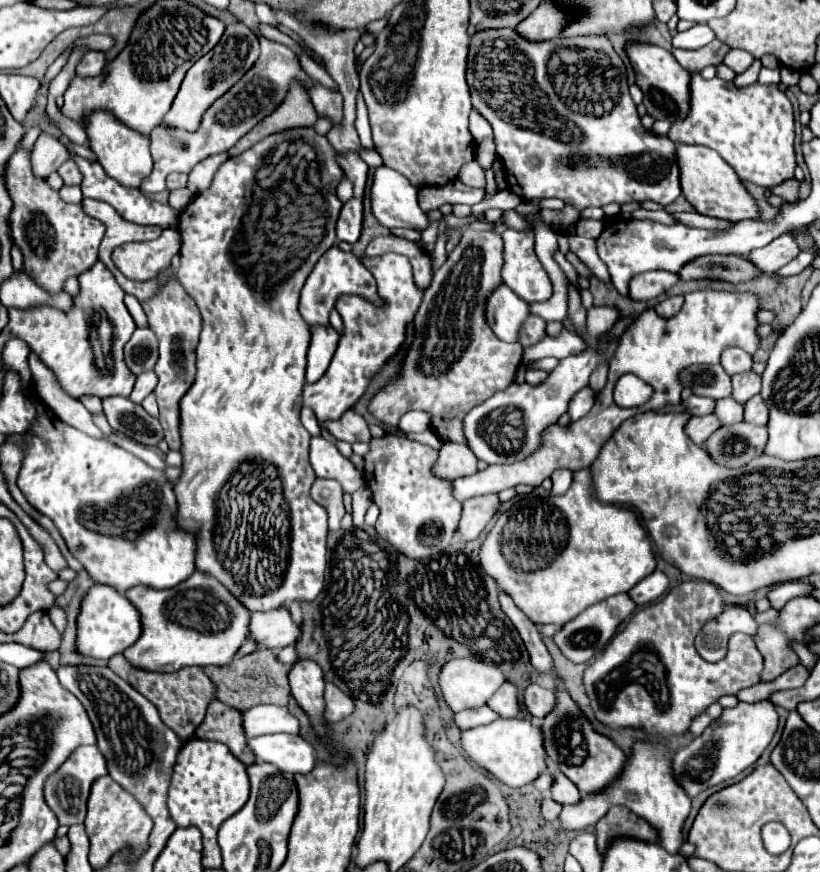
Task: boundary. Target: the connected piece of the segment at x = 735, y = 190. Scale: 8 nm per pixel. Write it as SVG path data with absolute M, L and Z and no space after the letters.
M677 142L675 156L679 162L679 180L681 180L683 196L695 206L699 214L707 214L707 216L715 216L715 218L723 218L731 222L739 222L745 218L759 218L755 200L745 190L735 170L731 170L731 166L727 166L727 162L723 162L723 158L715 154L715 150Z

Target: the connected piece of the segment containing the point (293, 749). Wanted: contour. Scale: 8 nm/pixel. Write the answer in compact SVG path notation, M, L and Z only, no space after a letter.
M265 734L247 740L259 762L269 762L291 774L307 774L315 766L315 750L299 734Z

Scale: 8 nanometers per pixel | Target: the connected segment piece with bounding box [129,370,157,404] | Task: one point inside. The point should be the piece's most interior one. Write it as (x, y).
(146, 381)

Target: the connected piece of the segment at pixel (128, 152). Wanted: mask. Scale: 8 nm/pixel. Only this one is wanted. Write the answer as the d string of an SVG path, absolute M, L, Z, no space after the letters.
M95 112L93 116L89 116L85 132L89 136L89 146L95 152L99 164L119 184L123 184L127 188L139 188L141 182L151 174L151 170L153 170L153 158L149 152L151 140L147 136L141 136L139 132L133 132L131 128L123 126L113 114Z

